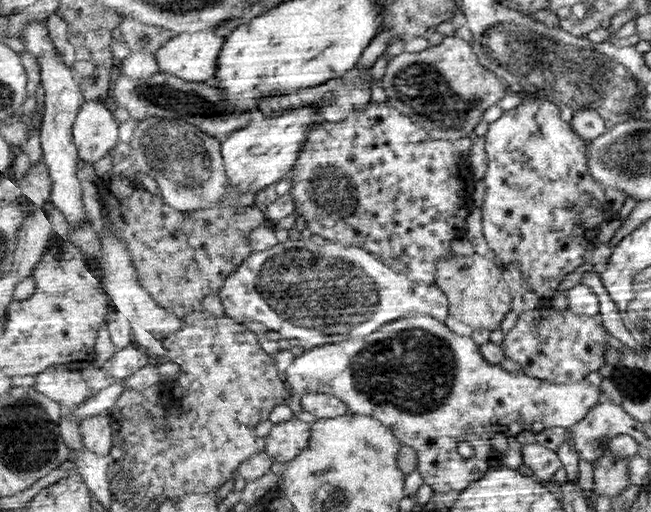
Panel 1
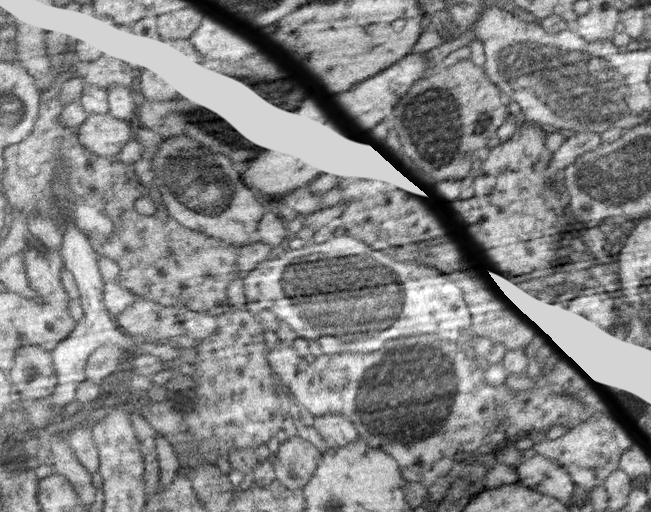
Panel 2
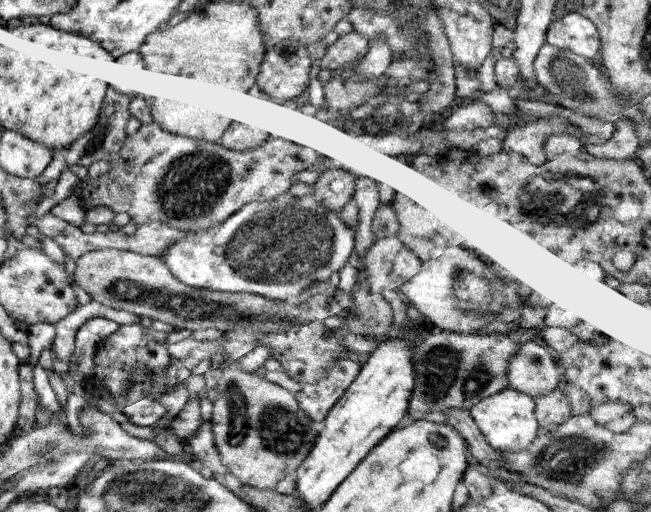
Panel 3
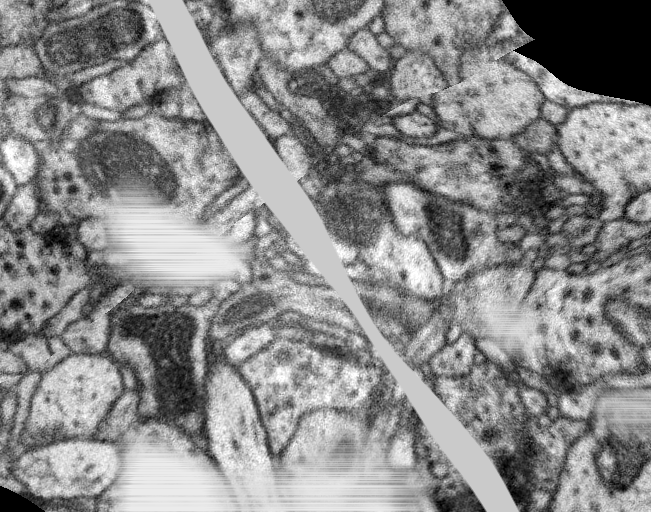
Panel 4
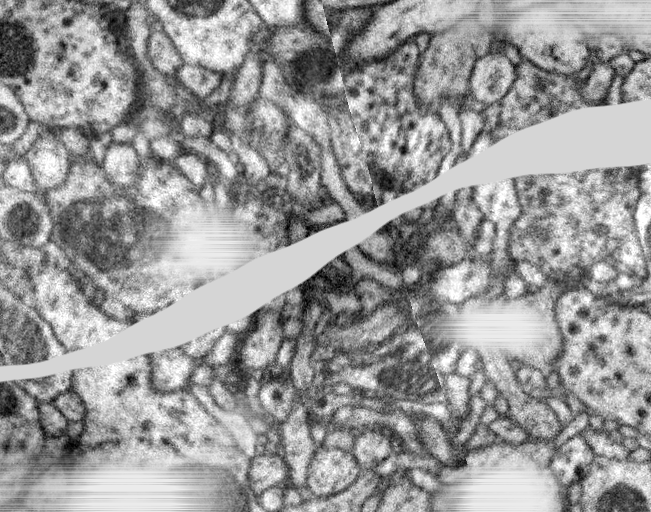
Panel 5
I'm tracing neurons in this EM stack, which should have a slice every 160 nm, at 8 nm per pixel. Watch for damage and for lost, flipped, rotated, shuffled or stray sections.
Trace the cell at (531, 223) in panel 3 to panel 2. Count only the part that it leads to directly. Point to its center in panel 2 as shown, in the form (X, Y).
(184, 268)

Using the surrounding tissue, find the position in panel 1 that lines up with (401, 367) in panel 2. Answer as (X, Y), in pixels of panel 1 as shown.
(390, 347)

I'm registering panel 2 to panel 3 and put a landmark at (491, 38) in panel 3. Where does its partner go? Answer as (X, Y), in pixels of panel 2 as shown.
(96, 413)

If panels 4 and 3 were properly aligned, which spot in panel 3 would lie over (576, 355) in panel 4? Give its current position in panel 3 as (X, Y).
(4, 297)

